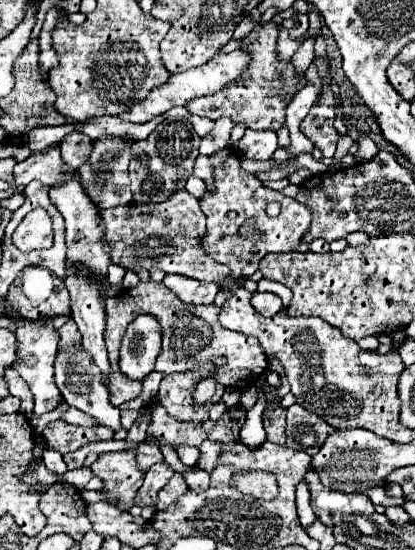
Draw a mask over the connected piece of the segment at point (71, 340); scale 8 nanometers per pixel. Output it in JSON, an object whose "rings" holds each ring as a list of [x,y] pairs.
{"rings":[[[69,320],[63,328],[59,328],[59,334],[61,334],[61,340],[59,340],[59,350],[63,346],[79,346],[81,344],[81,334],[77,330],[77,324],[73,320]]]}

